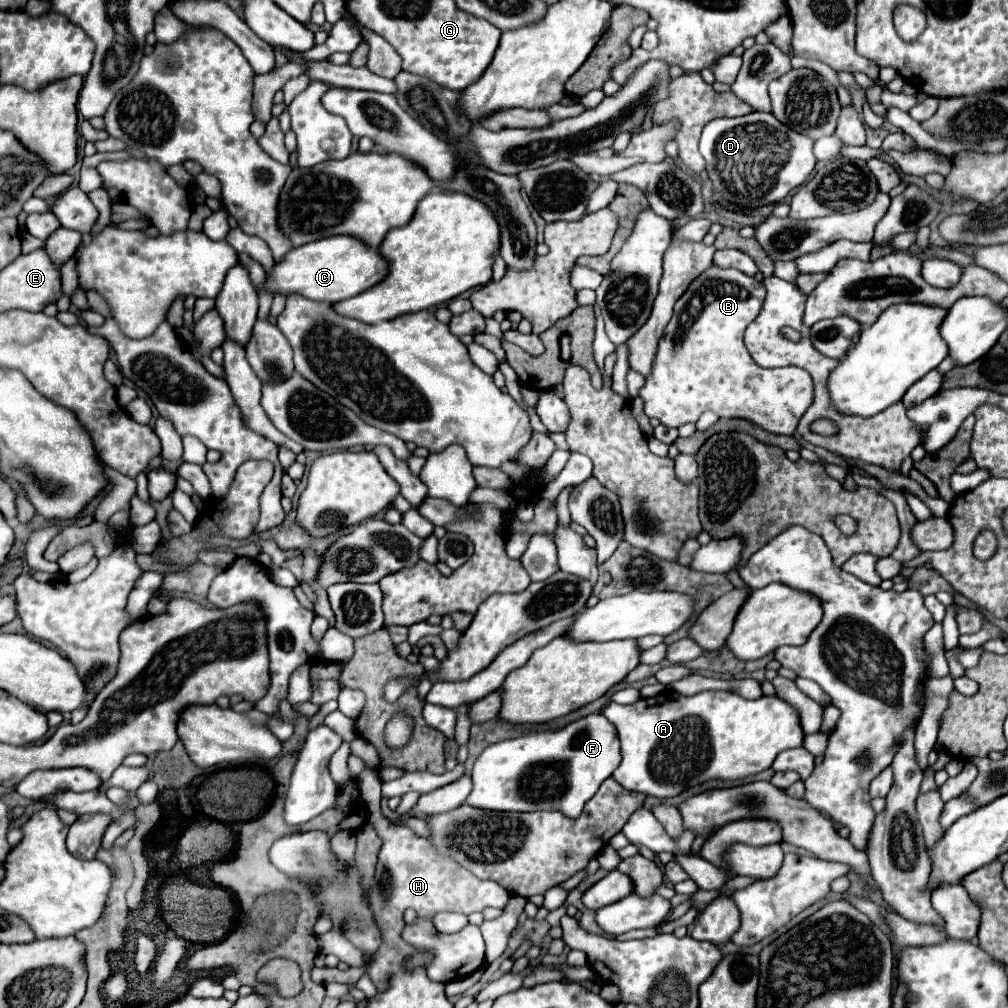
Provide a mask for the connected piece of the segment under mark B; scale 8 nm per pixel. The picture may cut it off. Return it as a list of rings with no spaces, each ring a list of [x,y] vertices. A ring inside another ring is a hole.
[[[715,264],[701,272],[685,294],[675,304],[675,314],[665,328],[663,338],[659,340],[659,352],[653,364],[653,372],[641,388],[641,398],[645,402],[645,414],[649,418],[659,418],[663,426],[679,428],[687,422],[697,422],[705,410],[715,412],[719,418],[745,418],[767,432],[791,436],[813,402],[813,380],[811,376],[797,370],[765,370],[757,366],[743,344],[743,332],[753,322],[763,306],[765,286],[751,276],[745,276],[735,268],[717,268]]]

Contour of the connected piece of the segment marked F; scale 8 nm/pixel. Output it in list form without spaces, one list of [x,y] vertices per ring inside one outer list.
[[[589,714],[567,724],[555,732],[535,732],[525,734],[513,740],[503,740],[491,744],[483,750],[477,758],[471,780],[473,792],[467,798],[467,804],[481,810],[497,810],[497,812],[535,812],[535,810],[559,810],[569,818],[577,818],[587,800],[599,790],[601,782],[615,772],[617,764],[621,762],[619,754],[619,736],[617,728],[603,714]]]

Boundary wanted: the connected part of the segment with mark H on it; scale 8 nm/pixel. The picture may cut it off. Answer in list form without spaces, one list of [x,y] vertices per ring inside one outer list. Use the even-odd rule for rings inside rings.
[[[365,768],[357,782],[369,810],[367,822],[383,840],[375,878],[369,892],[369,908],[373,910],[373,918],[377,920],[381,932],[381,946],[373,954],[367,966],[367,974],[371,982],[377,986],[377,990],[385,992],[385,988],[389,988],[389,980],[395,968],[427,968],[433,960],[431,952],[421,952],[401,938],[401,932],[405,928],[403,914],[407,908],[415,908],[419,918],[433,918],[439,912],[461,912],[469,916],[471,912],[481,912],[487,906],[505,908],[511,894],[497,882],[481,880],[473,876],[469,870],[461,868],[461,864],[455,864],[455,860],[449,860],[449,856],[441,856],[433,848],[433,844],[429,844],[429,840],[417,836],[411,828],[393,826],[391,820],[387,820],[381,812],[381,778],[375,770]]]

